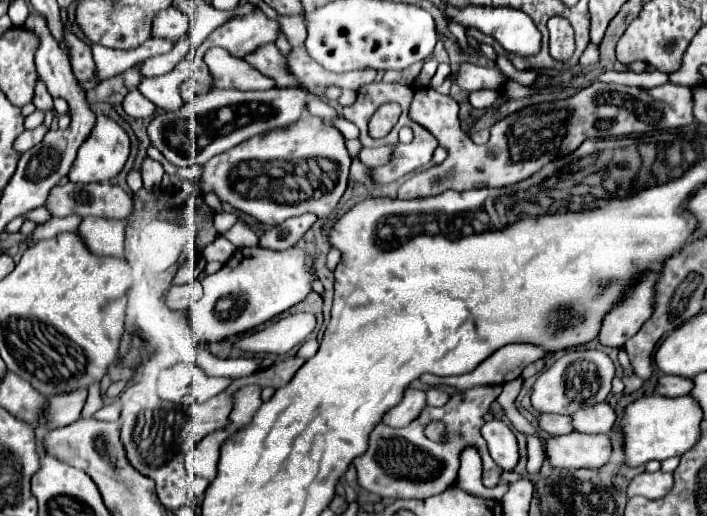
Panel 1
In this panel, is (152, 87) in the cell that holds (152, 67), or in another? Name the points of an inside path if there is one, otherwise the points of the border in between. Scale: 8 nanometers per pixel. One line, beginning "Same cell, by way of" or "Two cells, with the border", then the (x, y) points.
Two cells, with the border (144, 77), (152, 78), (155, 76), (165, 75), (167, 72), (173, 70), (173, 68), (175, 68), (175, 66), (180, 61), (183, 61), (187, 56)

